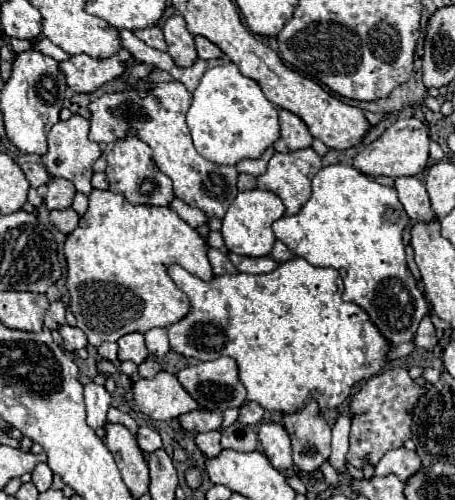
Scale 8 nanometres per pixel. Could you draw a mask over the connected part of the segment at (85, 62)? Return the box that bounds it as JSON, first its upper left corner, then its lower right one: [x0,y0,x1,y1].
[60,49,132,93]

